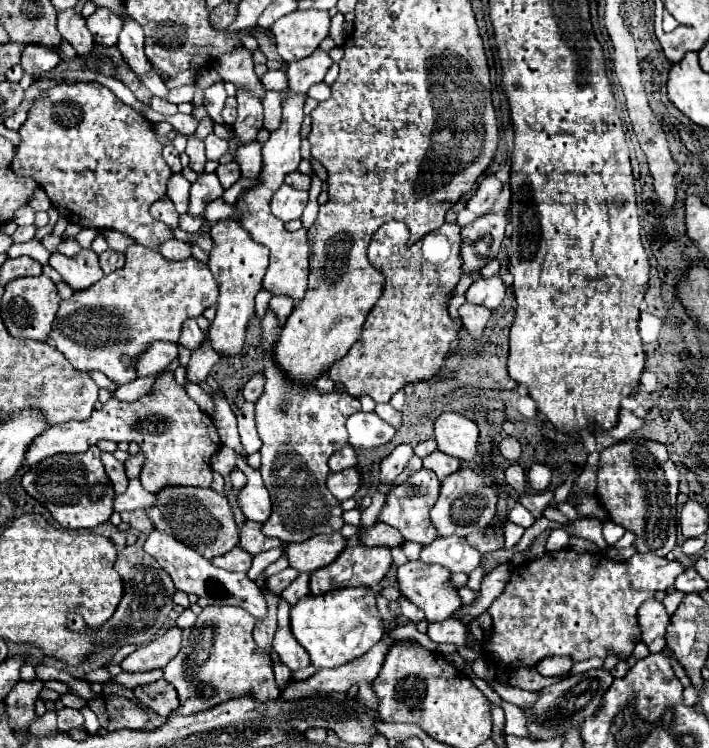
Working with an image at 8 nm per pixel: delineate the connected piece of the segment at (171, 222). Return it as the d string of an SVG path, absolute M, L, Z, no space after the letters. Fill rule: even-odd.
M167 196L151 204L151 214L153 214L157 220L165 222L167 226L177 228L177 218L179 218L179 214L175 212L175 206L173 206L173 202L171 202Z

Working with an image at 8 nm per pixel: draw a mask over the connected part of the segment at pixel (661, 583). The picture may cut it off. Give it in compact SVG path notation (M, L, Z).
M571 548L559 552L547 552L543 558L533 562L523 562L511 574L501 596L497 596L489 608L493 620L491 632L483 642L483 654L505 672L513 672L519 666L531 668L539 660L549 656L571 656L575 662L587 660L591 656L607 658L609 654L619 654L627 660L641 640L641 630L637 624L637 608L653 598L657 590L667 590L673 586L675 578L685 568L679 562L669 562L667 558L657 558L653 554L633 554L625 562L613 562L599 554L577 554Z

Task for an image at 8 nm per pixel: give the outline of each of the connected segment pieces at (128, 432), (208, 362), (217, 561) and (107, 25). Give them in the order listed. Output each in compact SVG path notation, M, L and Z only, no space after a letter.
M165 372L155 384L153 394L143 396L135 402L119 402L109 398L99 410L83 420L69 420L55 424L27 450L27 466L39 464L43 458L61 454L61 452L85 452L89 446L95 446L99 440L113 442L137 442L145 454L145 464L141 470L141 484L147 492L159 492L167 486L197 486L209 488L213 482L213 470L209 466L211 456L221 446L217 428L213 426L211 416L199 410L199 406L187 396L187 392L175 384L173 372Z
M205 334L203 344L201 344L199 348L195 348L195 350L193 350L193 354L191 354L189 372L187 372L189 380L191 380L191 382L205 380L205 378L209 376L211 368L217 364L217 360L219 360L219 358L221 358L221 354L213 350L213 346L211 346L211 342L209 342L207 334Z
M235 546L231 552L223 554L223 556L217 556L211 560L215 566L219 568L225 568L225 570L231 570L231 572L247 572L251 568L251 562L253 562L253 556L249 552L245 552L243 548Z
M97 8L93 16L87 18L87 26L95 38L95 44L101 48L117 46L117 36L123 28L123 20L115 16L111 10Z

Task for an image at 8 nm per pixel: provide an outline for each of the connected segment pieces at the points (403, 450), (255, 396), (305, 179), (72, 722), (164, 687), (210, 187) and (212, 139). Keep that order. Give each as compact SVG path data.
M407 444L397 446L383 462L381 462L381 470L379 470L379 480L381 484L393 484L395 478L403 472L407 460L413 456L413 448Z
M255 374L243 388L243 396L247 402L257 402L263 392L263 374Z
M291 172L291 174L287 174L285 182L287 182L289 186L297 188L297 190L309 190L309 186L311 186L311 178L309 178L307 174L301 174L301 172Z
M61 708L57 710L57 722L59 722L59 730L69 732L75 726L83 726L83 714L73 708Z
M165 678L135 688L135 698L141 702L141 706L155 710L159 716L167 718L171 712L179 708L179 698L175 686L171 686Z
M199 174L199 178L191 184L191 198L189 198L189 210L191 216L203 216L205 206L217 198L223 196L223 186L217 178L217 174Z
M209 134L205 138L205 150L207 150L207 160L219 160L229 150L229 144L223 142L219 136Z

